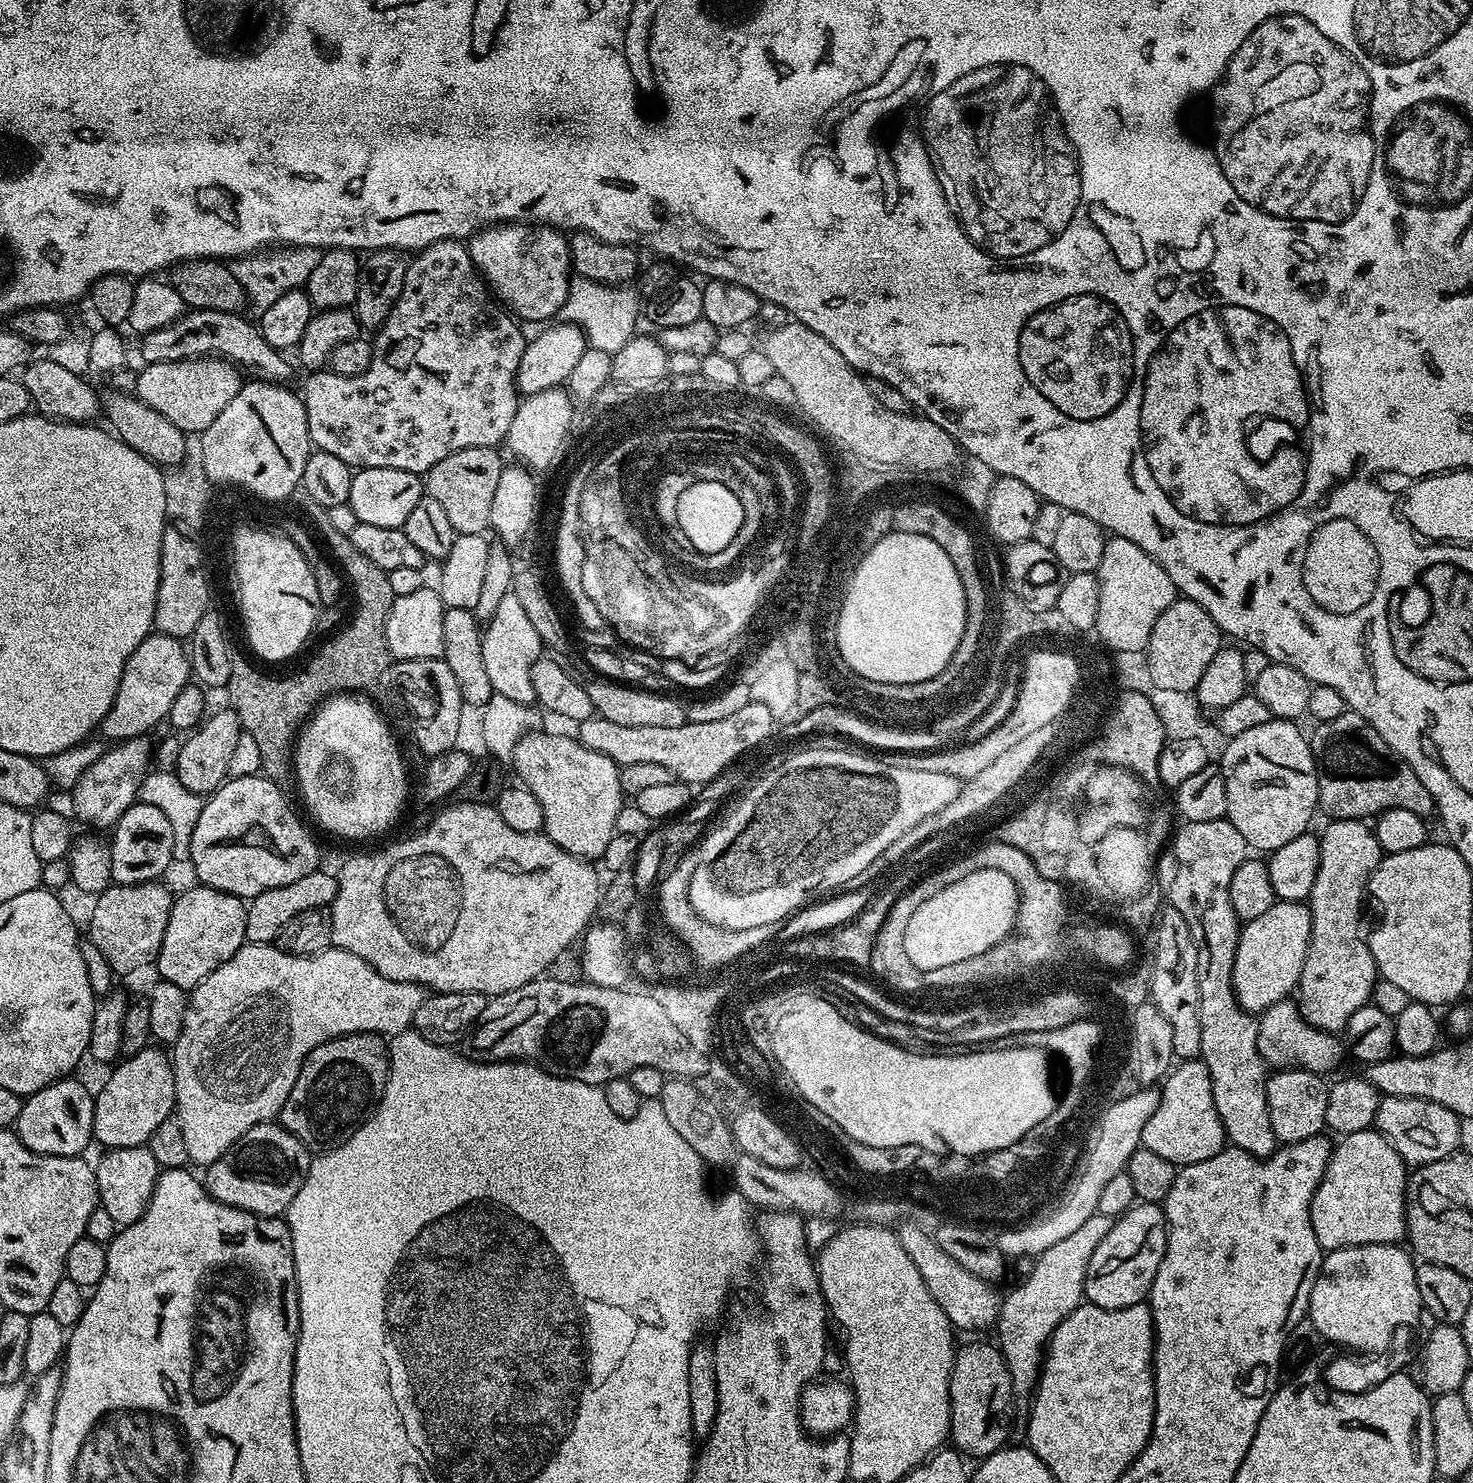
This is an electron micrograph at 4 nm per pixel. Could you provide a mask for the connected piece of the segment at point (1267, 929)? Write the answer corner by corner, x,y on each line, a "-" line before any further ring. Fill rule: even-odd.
1282,900
1272,904
1270,910
1266,910
1266,914
1258,914
1258,918
1247,921
1241,927
1232,963
1232,995
1236,997
1236,1003
1243,1011
1249,1014
1263,1014
1272,1004
1279,1003
1286,992
1291,993
1295,989
1308,953
1311,929
1312,915
1307,903
1294,900

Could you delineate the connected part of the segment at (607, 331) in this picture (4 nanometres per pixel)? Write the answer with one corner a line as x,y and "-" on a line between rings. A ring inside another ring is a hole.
576,278
571,281
562,316
584,333
584,339
591,347
609,354
620,354
637,331
636,315
640,312
640,304
641,297
631,287
620,286
613,291
607,284

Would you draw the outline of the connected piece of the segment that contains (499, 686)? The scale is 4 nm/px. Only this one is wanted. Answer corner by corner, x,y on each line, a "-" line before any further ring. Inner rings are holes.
514,594
502,598
498,610
494,610
494,614
482,628
482,662
486,666
487,676
490,677
490,686
493,693
502,698
510,698
511,701
519,704
535,705
536,694
534,692
534,682
532,681
532,667
534,662
540,660
541,655
542,641
540,635
538,630
534,630
534,625
530,622
529,615
522,607
522,602
518,602
518,598

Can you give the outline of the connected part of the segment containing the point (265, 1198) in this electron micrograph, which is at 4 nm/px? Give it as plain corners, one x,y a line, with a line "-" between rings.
279,1122
259,1124
246,1130
246,1134
242,1134
242,1138
238,1138
238,1142
234,1146
230,1146
230,1150
226,1150
226,1154
222,1158
207,1165
205,1172
208,1173
202,1176
202,1183
214,1199
226,1206
234,1206
244,1212
252,1212
255,1216
280,1218
287,1213
290,1202
294,1202
294,1194
298,1194
308,1173
308,1167
312,1164
313,1157
308,1156
308,1152
310,1152
309,1145
304,1144
294,1134
287,1132

